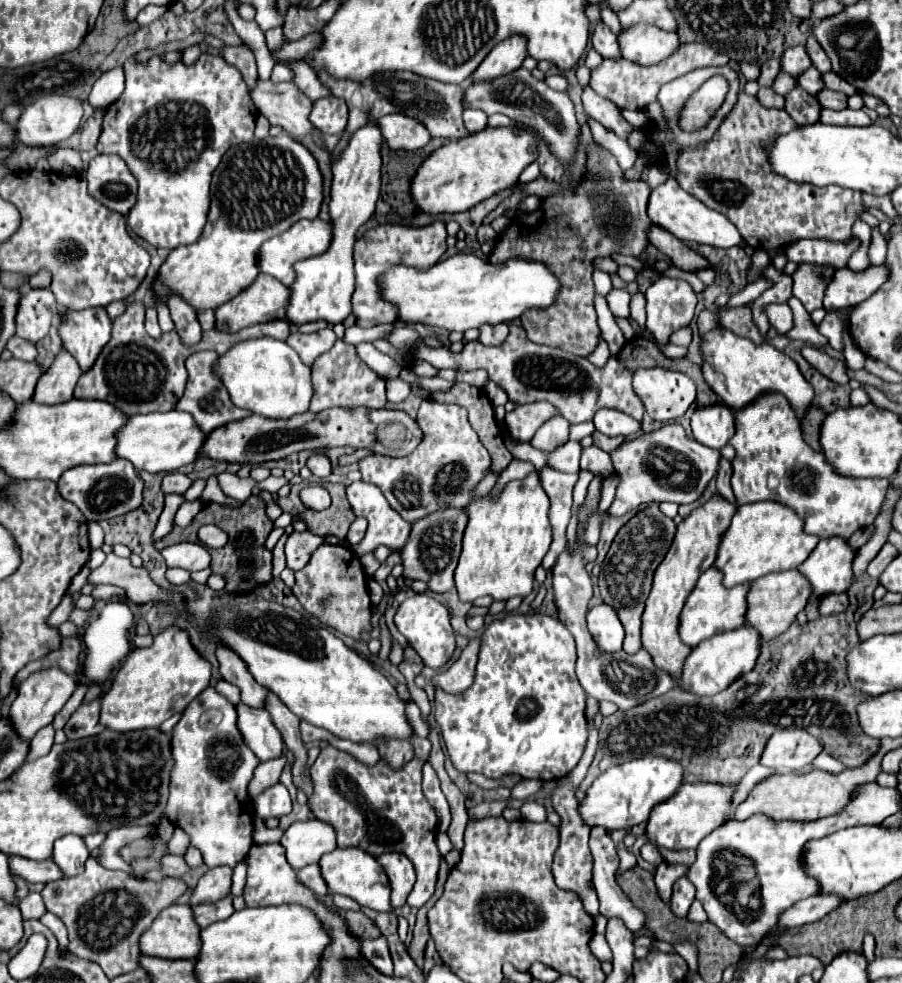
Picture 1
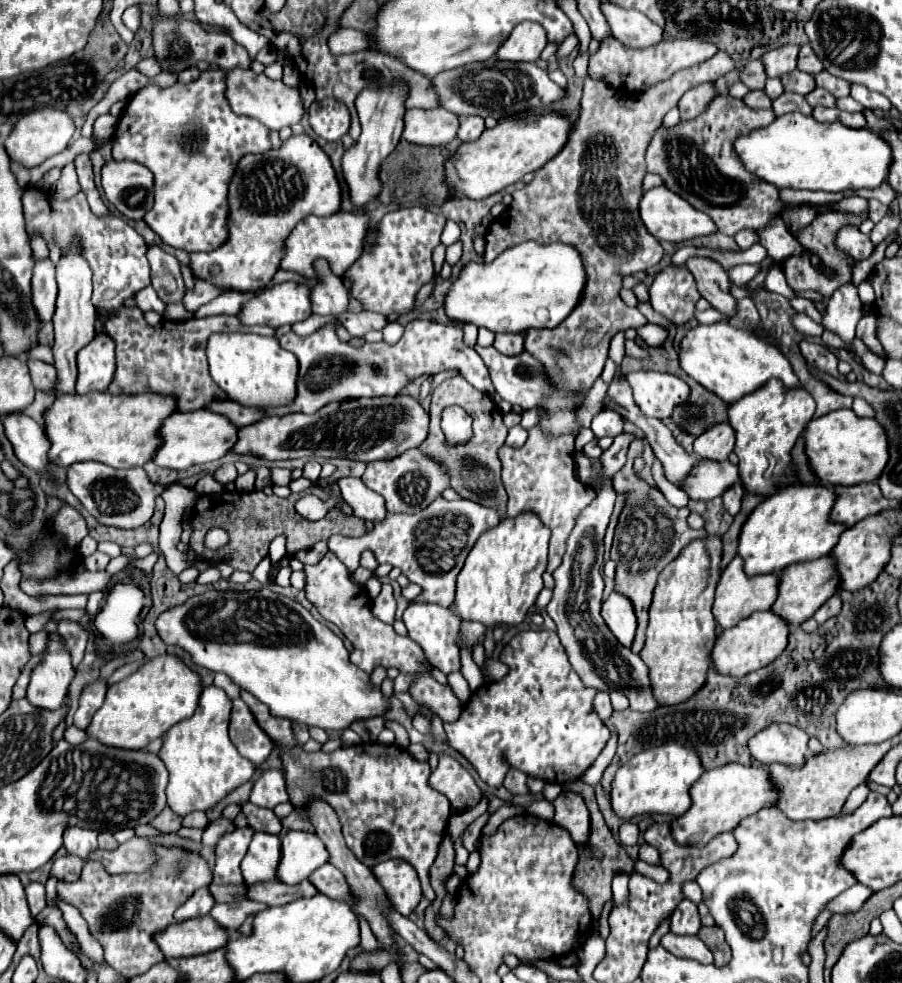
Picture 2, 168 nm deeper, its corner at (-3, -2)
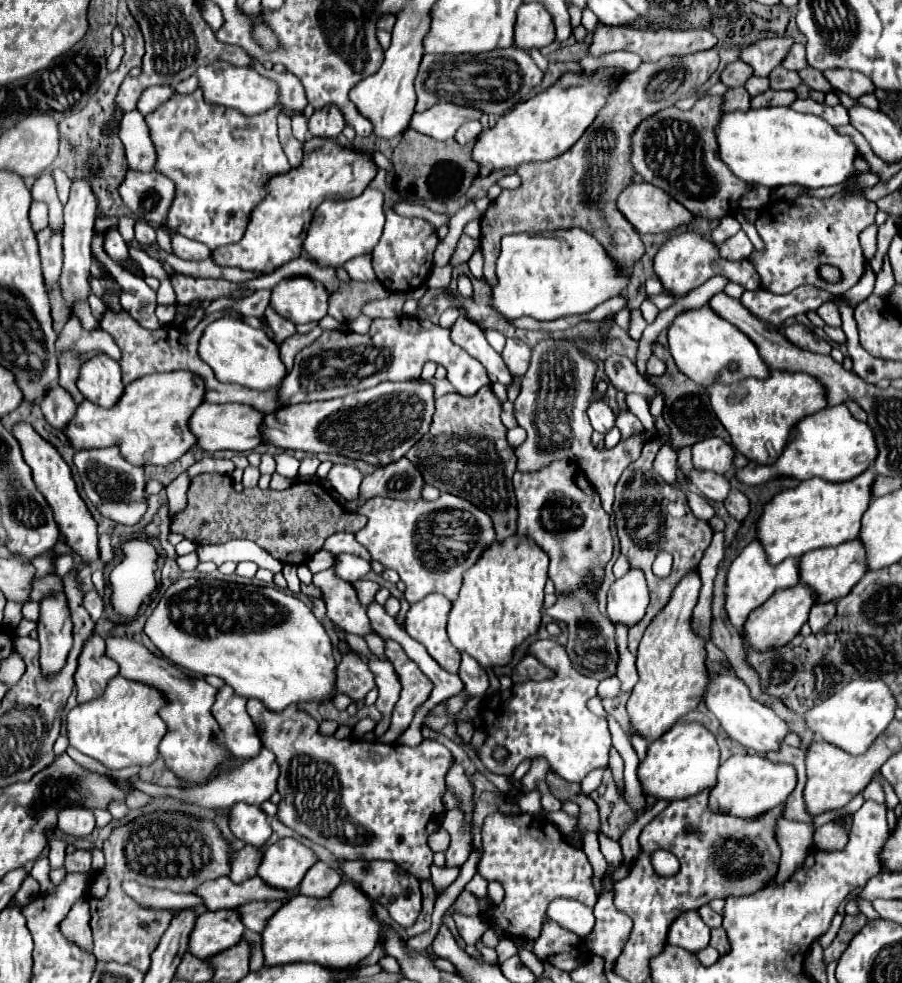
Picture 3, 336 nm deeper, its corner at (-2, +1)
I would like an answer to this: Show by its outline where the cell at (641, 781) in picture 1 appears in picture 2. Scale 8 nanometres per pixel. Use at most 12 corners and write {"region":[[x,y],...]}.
{"region":[[669,742],[635,754],[611,784],[611,810],[681,816],[705,770]]}

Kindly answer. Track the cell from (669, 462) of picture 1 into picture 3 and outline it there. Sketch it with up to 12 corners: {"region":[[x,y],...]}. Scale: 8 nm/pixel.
{"region":[[844,405],[796,423],[776,463],[736,475],[850,481],[874,463],[870,427]]}

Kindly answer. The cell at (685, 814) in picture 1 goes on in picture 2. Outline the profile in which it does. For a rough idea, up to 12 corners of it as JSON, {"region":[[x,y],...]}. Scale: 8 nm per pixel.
{"region":[[757,764],[707,770],[691,810],[671,820],[681,846],[705,846],[777,794]]}

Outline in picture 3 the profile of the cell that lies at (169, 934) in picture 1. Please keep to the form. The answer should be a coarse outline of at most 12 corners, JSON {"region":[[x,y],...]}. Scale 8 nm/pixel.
{"region":[[236,909],[196,919],[188,951],[210,959],[238,943],[246,927]]}

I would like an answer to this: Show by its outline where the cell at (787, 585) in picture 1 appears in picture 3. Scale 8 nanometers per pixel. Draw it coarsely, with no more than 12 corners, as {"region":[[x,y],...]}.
{"region":[[860,539],[814,549],[800,581],[818,603],[846,597],[866,575]]}

